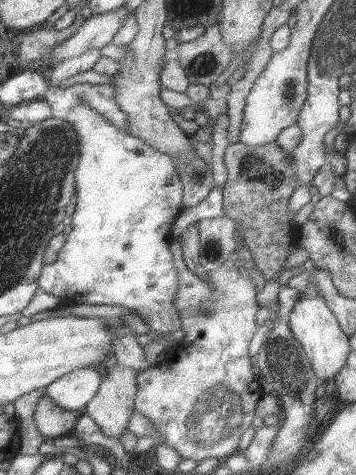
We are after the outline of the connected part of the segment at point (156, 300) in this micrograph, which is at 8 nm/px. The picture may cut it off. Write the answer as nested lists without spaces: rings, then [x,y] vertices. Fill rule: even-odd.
[[[80,99],[80,103],[64,118],[76,128],[82,140],[82,158],[75,174],[78,205],[72,215],[73,229],[58,260],[43,269],[41,289],[71,303],[126,306],[141,316],[151,332],[181,336],[184,324],[180,310],[176,308],[180,278],[174,256],[168,248],[174,239],[172,223],[186,208],[178,164],[170,154],[158,152],[142,138],[137,139],[110,123],[108,117],[84,99]]]

